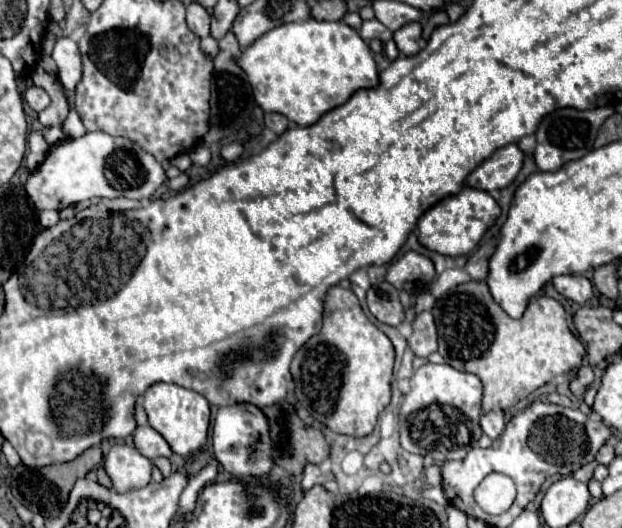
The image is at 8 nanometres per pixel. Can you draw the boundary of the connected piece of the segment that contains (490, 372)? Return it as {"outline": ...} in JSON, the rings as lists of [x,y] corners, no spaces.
{"outline":[[[465,282],[435,302],[433,316],[439,332],[437,352],[443,356],[445,364],[461,372],[471,372],[483,382],[483,412],[499,412],[513,408],[521,398],[535,392],[539,386],[551,382],[555,376],[575,372],[581,366],[585,354],[583,344],[573,336],[567,326],[563,306],[549,296],[531,298],[523,318],[513,320],[493,300],[485,282]]]}

